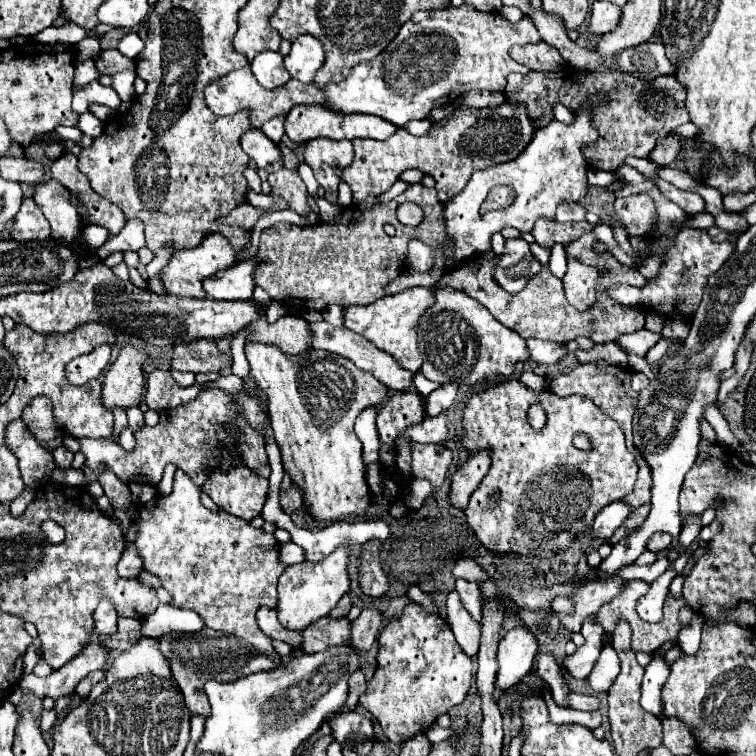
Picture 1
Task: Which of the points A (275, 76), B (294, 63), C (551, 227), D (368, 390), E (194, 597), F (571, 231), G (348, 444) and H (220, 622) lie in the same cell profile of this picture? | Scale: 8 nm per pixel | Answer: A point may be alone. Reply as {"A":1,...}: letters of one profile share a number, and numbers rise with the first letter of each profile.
{"A":1,"B":2,"C":3,"D":4,"E":5,"F":3,"G":4,"H":5}

